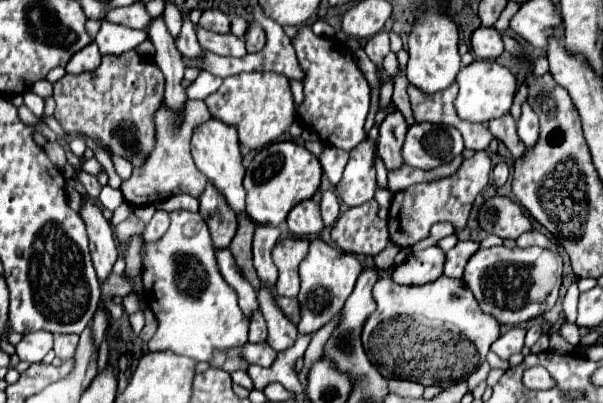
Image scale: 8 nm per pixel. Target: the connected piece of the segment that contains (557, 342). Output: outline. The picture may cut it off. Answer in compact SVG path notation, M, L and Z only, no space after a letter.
M561 318L559 322L555 322L555 324L553 324L553 334L551 334L551 350L553 350L553 352L559 352L559 354L569 354L572 353L575 348L559 336L559 324L561 324L561 322L565 322L565 318Z

